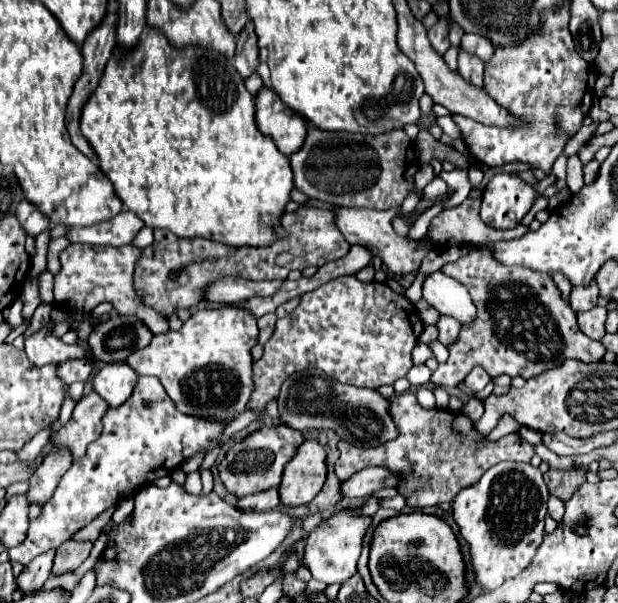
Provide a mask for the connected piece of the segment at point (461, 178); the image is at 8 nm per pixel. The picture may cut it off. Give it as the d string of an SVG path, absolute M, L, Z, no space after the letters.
M453 169L453 171L441 171L441 179L447 181L447 185L455 191L455 195L443 205L443 209L451 209L451 207L457 207L461 205L467 197L469 197L469 191L471 191L471 183L467 181L467 169Z

